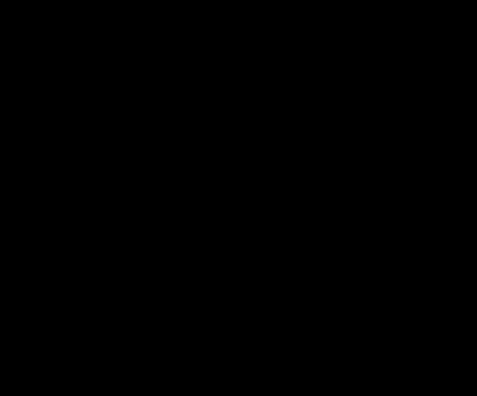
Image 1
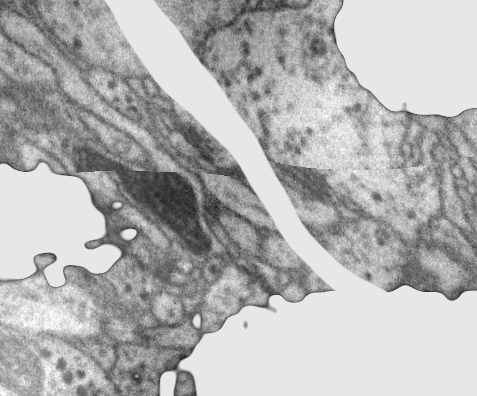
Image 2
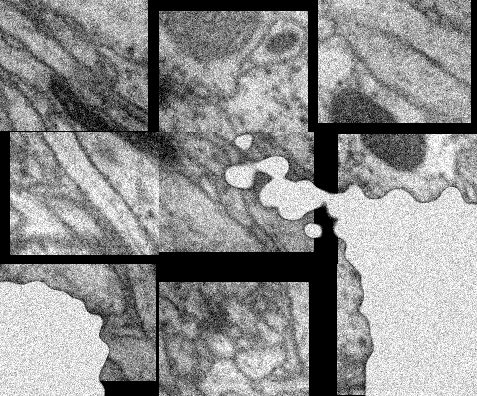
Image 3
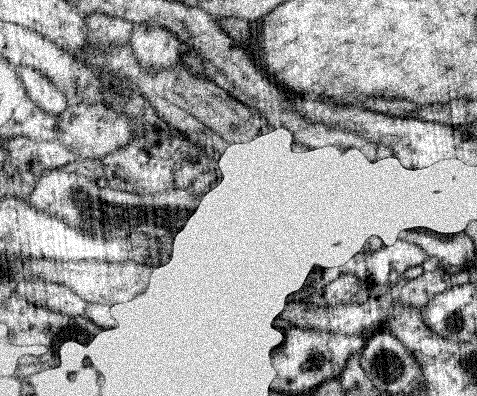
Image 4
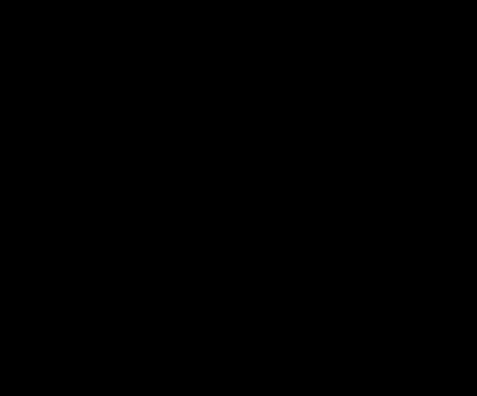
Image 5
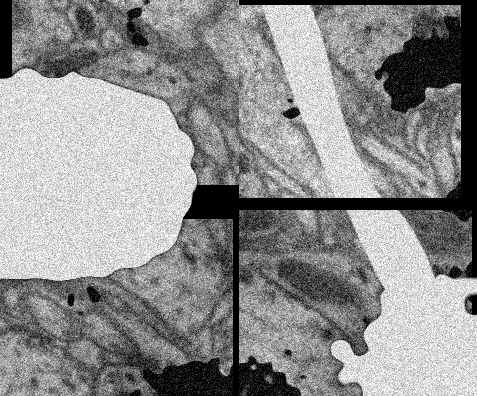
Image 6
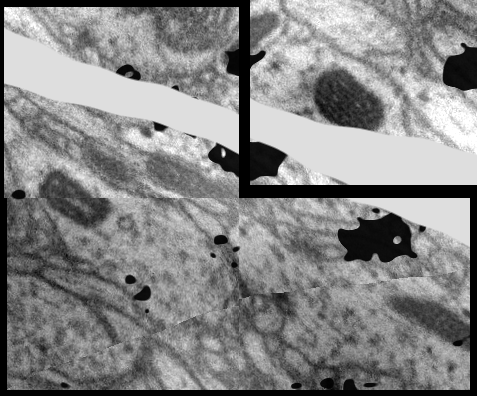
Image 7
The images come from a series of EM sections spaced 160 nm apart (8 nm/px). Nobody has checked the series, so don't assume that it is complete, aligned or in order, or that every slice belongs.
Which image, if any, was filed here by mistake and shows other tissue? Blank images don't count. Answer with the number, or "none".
4

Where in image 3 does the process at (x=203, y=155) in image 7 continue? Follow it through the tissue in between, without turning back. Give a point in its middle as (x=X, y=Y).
(x=205, y=127)

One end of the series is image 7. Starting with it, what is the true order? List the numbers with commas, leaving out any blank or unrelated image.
7, 3, 2, 6

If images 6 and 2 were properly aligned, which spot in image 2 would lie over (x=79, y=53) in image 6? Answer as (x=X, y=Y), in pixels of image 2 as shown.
(x=267, y=1)

